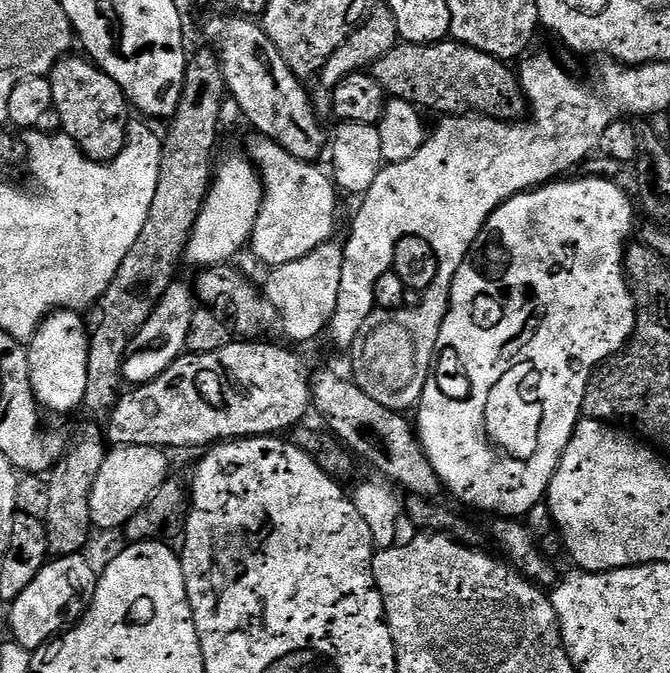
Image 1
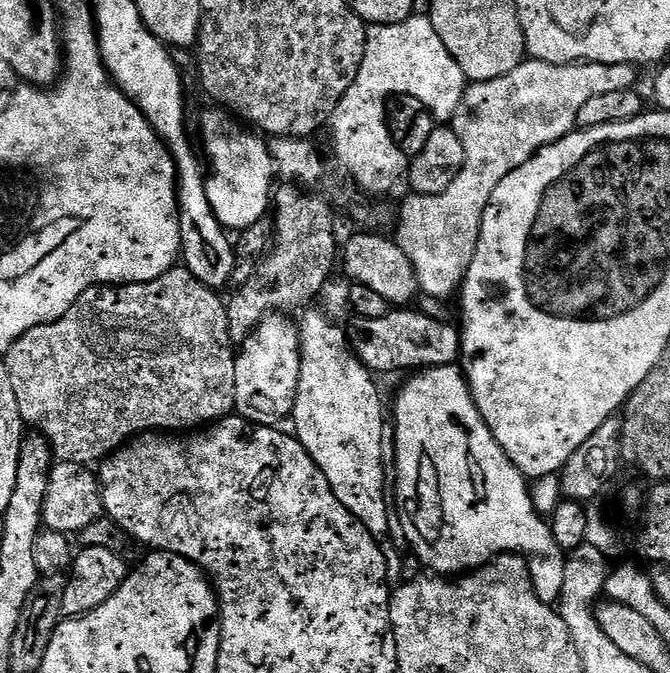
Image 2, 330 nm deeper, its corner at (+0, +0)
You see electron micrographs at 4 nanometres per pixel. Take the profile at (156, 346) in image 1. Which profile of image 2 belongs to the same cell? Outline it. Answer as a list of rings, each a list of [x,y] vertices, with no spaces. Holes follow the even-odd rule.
[[[212,106],[201,118],[200,132],[204,135],[204,148],[208,151],[207,163],[210,165],[210,175],[206,180],[208,197],[218,222],[222,222],[229,230],[243,230],[265,219],[267,212],[264,211],[267,208],[269,211],[274,196],[271,147],[255,131],[245,127],[235,115],[216,106]]]

